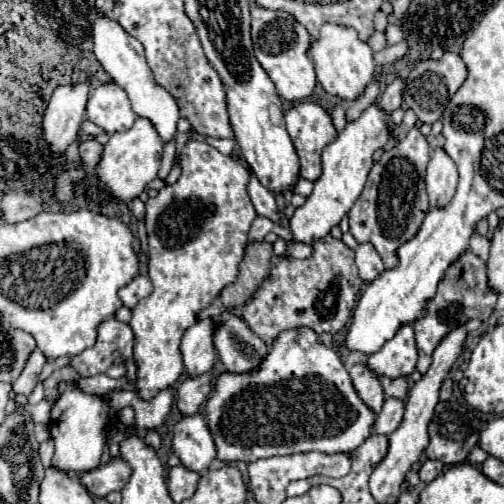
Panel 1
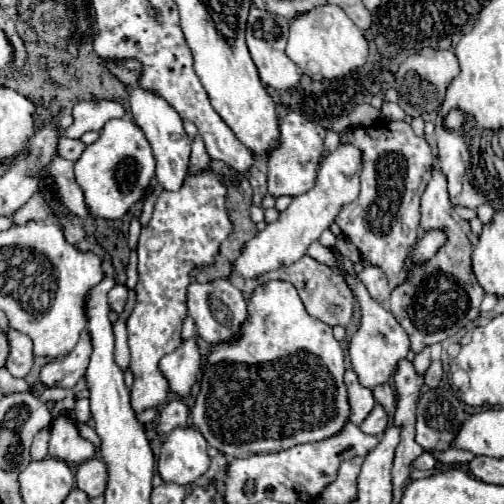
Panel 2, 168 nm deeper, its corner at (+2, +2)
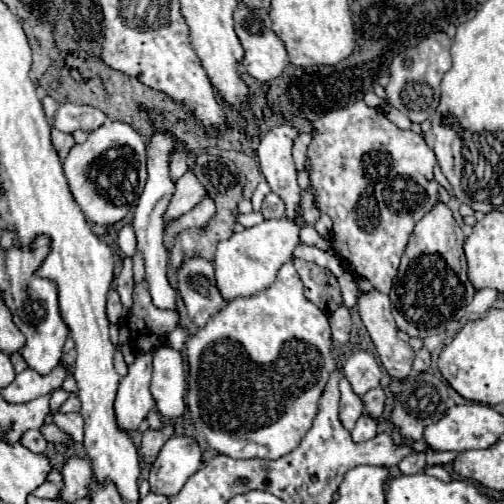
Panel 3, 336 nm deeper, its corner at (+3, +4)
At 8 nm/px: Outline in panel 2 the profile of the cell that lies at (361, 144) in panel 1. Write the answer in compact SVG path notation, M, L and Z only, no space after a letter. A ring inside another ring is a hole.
M340 145L334 153L330 153L316 175L314 187L292 199L286 211L280 213L280 217L274 223L268 223L264 231L258 231L256 237L252 237L242 253L232 261L232 275L244 277L244 279L256 279L264 273L276 271L282 265L296 263L308 249L310 243L314 243L324 229L336 219L342 203L350 203L358 197L358 175L362 169L362 159L358 155L356 147Z

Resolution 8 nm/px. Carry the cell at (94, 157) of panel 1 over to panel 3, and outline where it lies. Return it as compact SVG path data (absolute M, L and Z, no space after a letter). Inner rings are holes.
M57 129L51 131L51 141L53 141L53 147L55 147L57 153L59 153L59 159L65 159L65 157L69 155L69 149L75 145L75 141L73 141L71 135L61 133L61 131L57 131Z

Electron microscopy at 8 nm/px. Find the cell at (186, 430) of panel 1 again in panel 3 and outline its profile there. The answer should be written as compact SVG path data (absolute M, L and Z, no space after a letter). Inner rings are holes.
M173 435L163 449L159 451L151 473L149 483L153 493L167 497L177 495L187 479L197 473L201 467L201 449L193 437Z

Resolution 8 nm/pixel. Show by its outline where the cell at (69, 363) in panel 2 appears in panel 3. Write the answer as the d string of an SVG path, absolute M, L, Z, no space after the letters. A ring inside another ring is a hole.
M59 363L47 375L39 375L33 369L25 369L15 377L15 381L9 387L1 389L1 393L3 399L9 403L29 403L41 395L49 395L55 389L59 389L67 379L67 375L71 373L73 373L73 365L63 365L63 363Z

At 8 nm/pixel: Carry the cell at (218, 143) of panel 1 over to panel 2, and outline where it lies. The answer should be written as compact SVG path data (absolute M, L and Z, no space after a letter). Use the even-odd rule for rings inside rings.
M196 135L194 143L192 143L192 153L190 153L190 161L188 161L188 175L198 175L202 171L208 169L210 165L210 155L206 153L206 147L202 143L202 137Z

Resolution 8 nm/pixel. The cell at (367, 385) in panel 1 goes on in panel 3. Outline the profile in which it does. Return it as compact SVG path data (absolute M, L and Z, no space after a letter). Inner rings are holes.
M341 377L341 381L339 381L339 391L341 391L341 413L339 413L339 417L341 417L341 423L351 431L355 427L357 419L363 415L365 405L363 405L363 399L353 393L353 389L351 389L349 381L345 381L345 377Z

